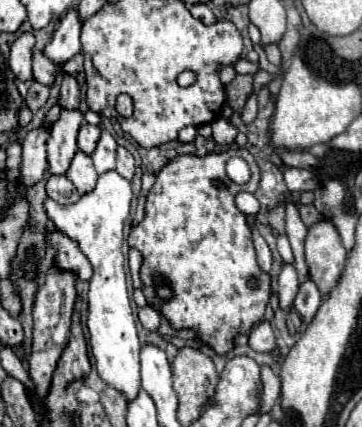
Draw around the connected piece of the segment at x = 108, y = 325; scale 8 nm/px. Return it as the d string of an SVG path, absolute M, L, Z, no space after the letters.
M115 170L105 172L99 176L97 186L93 192L81 196L75 204L63 206L55 200L45 200L45 212L49 220L67 236L77 240L81 252L93 266L93 276L89 278L89 312L87 312L87 330L89 330L89 344L95 356L95 366L103 382L111 388L119 390L127 402L131 402L139 388L139 338L137 328L129 304L125 270L123 270L123 226L129 218L129 204L131 204L131 182L121 178Z

